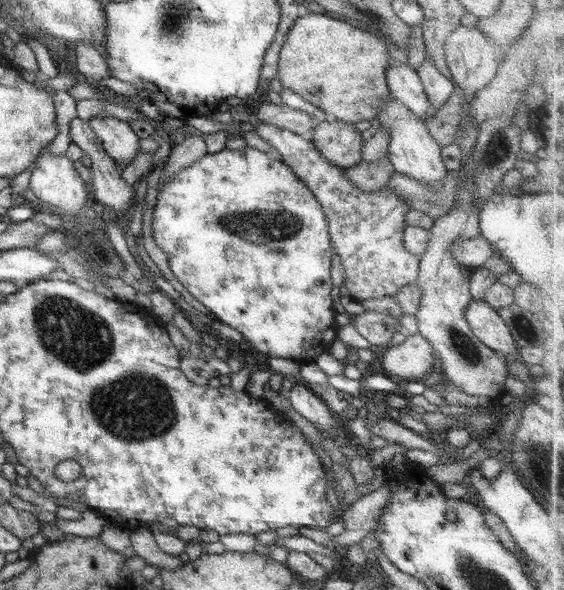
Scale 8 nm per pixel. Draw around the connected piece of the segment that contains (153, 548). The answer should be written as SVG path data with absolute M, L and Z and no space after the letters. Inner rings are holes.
M141 526L136 530L128 532L134 552L140 558L143 558L148 565L160 566L160 568L168 568L168 570L176 570L184 563L178 557L172 556L164 552L153 538L153 532Z

